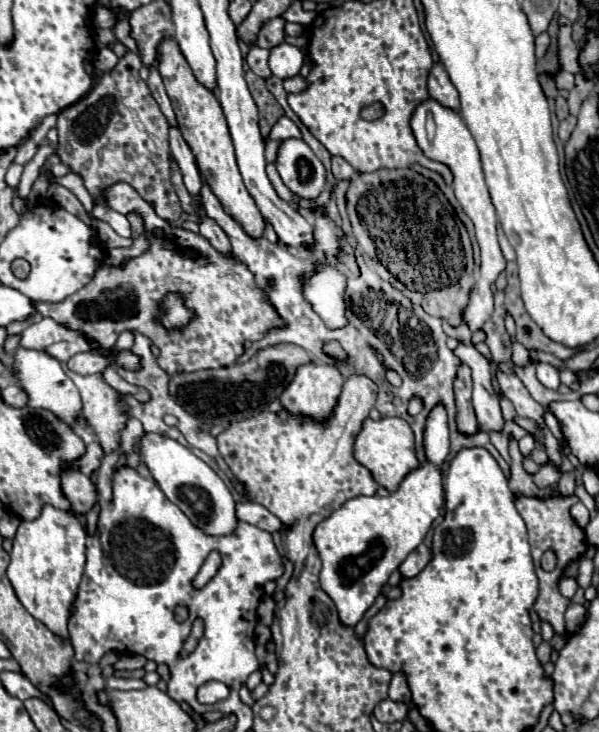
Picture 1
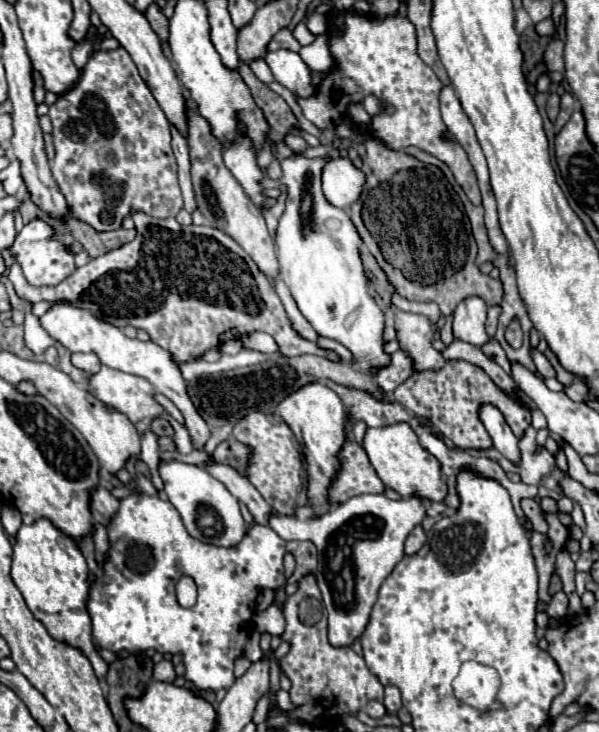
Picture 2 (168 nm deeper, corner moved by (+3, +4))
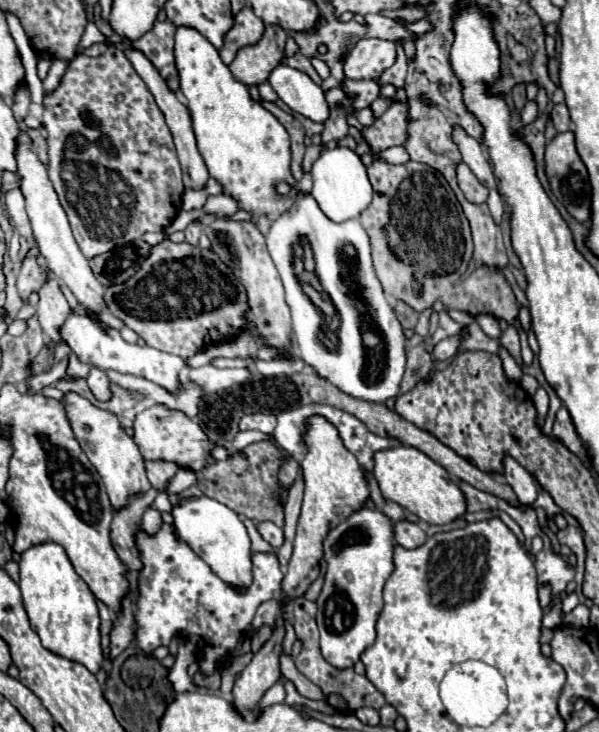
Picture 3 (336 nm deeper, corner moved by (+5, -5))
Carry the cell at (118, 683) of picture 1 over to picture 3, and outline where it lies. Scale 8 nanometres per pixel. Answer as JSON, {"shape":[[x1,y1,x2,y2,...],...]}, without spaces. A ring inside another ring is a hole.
{"shape":[[58,543,36,545,22,553,22,557,20,557,20,591,22,591,26,613,30,617,30,625,38,633,42,645,60,657,66,657,70,661,84,665,90,673,98,673,98,669,102,667,104,655,102,655,102,645,100,645,100,615,98,615,96,597,88,589,88,585,82,581,82,577,74,571,66,551]]}

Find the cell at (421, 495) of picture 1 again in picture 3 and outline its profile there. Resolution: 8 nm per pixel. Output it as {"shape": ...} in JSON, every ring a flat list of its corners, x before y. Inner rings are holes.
{"shape":[[360,509,334,527,324,539,326,575,318,597,318,629,324,659,338,669,354,667,360,653,374,643,376,617,382,609,382,587,390,577,394,553,394,525,374,509]]}

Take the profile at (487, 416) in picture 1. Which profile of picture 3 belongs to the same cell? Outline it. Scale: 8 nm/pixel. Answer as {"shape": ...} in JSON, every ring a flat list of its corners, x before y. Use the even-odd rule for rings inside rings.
{"shape":[[512,457,504,459,504,479,512,487,512,491,516,493,516,497,522,505,532,505,536,501,538,487,534,489,532,475,520,463,516,463]]}

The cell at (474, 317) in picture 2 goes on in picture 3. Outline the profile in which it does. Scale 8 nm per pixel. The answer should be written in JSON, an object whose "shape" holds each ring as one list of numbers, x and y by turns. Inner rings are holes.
{"shape":[[448,337,444,341,438,341,434,345,434,351,430,353,432,361,440,363,440,361,446,361,446,359,454,357,454,353,458,351,458,345,460,345,460,337]]}

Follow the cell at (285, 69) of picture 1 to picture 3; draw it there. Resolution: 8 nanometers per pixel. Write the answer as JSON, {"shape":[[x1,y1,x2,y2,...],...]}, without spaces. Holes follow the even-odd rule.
{"shape":[[278,65,270,73,268,83,292,111,316,123,324,123,328,119,330,109,324,99,324,91,306,73,288,65]]}

